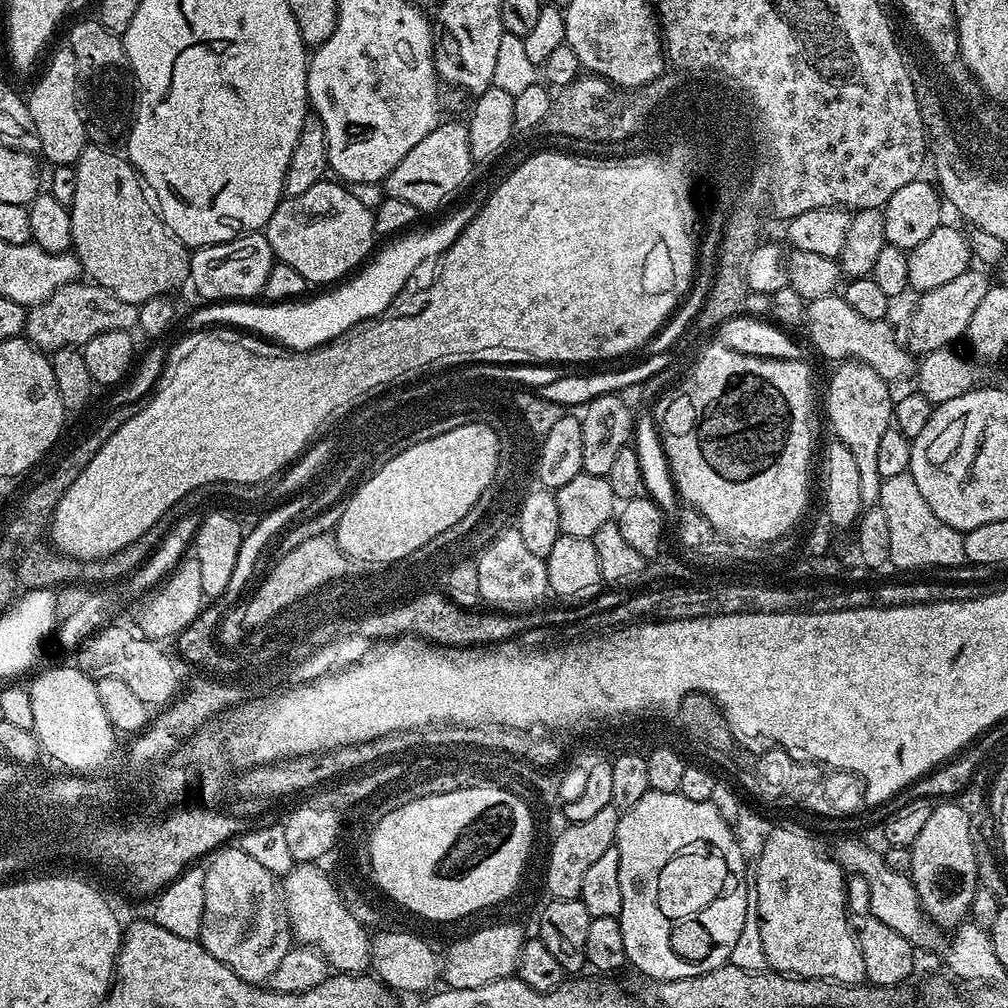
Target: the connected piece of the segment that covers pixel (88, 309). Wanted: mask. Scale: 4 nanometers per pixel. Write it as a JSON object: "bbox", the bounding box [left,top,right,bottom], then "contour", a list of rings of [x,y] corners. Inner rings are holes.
{"bbox":[26,284,139,354],"contour":[[[67,284],[59,288],[46,302],[35,305],[29,311],[26,336],[37,348],[48,354],[59,348],[83,349],[84,344],[98,334],[106,334],[110,330],[127,332],[135,329],[139,313],[137,305],[122,302],[122,298],[110,294],[110,290],[106,290],[101,284]]]}

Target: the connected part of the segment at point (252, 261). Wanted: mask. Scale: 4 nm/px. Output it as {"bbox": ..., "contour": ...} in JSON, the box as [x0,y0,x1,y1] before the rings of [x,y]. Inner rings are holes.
{"bbox":[188,231,273,302],"contour":[[[263,231],[239,236],[225,244],[211,244],[191,253],[188,262],[190,288],[204,302],[248,302],[263,293],[273,263],[272,247]]]}

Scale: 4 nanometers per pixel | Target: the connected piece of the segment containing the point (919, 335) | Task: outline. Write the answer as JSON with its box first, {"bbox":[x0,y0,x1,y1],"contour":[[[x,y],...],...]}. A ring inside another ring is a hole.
{"bbox":[906,266,990,354],"contour":[[[970,266],[958,278],[944,283],[943,286],[934,286],[934,290],[919,293],[920,301],[908,320],[908,340],[906,347],[913,354],[933,352],[939,348],[955,345],[956,339],[963,337],[968,331],[970,317],[974,315],[974,309],[981,304],[986,290],[990,287],[990,279],[980,266]]]}

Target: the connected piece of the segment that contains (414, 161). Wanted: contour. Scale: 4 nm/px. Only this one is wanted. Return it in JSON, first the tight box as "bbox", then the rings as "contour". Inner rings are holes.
{"bbox":[382,122,474,213],"contour":[[[442,122],[390,170],[390,174],[382,182],[387,195],[402,198],[402,202],[410,202],[417,213],[436,212],[464,183],[472,172],[474,161],[470,154],[470,134],[467,123],[448,124]]]}

